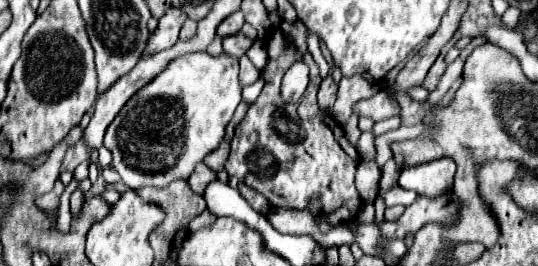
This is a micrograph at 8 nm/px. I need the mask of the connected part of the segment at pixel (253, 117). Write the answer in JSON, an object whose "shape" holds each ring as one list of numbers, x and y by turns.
{"shape":[[282,19,268,39,268,61,260,71,264,89,236,127,226,171,266,195,272,207,308,209,308,201,318,195,322,201,322,215,330,223,354,219,360,207,360,195,354,187,354,173,360,161,356,147,350,145,336,121,302,121,298,105,286,105,280,99,280,81,296,59,302,59,310,67,306,95,316,95,322,77,306,45,306,27,300,19,294,23]]}

